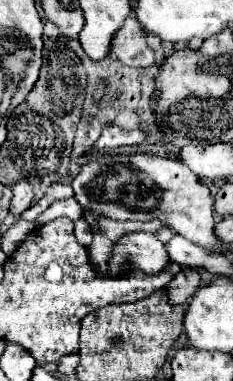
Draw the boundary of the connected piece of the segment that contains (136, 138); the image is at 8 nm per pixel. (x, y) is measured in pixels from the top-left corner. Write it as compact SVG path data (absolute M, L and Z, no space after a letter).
M106 126L102 136L94 142L94 150L114 150L118 146L138 146L146 140L142 130L126 130L120 126Z

